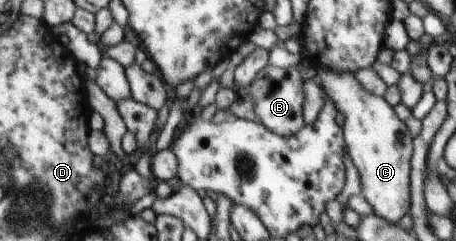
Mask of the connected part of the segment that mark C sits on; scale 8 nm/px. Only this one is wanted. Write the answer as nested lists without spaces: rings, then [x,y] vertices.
[[[320,68],[317,73],[327,95],[336,105],[336,111],[344,117],[344,143],[349,160],[359,173],[361,196],[371,205],[374,215],[396,224],[409,210],[408,173],[413,147],[406,125],[394,115],[382,96],[365,90],[354,73],[332,68]]]

